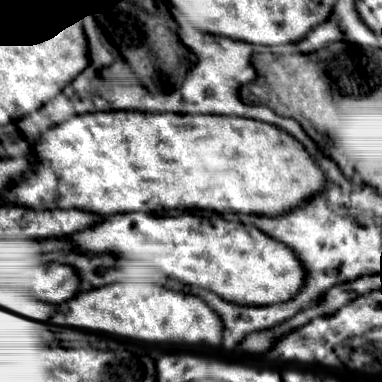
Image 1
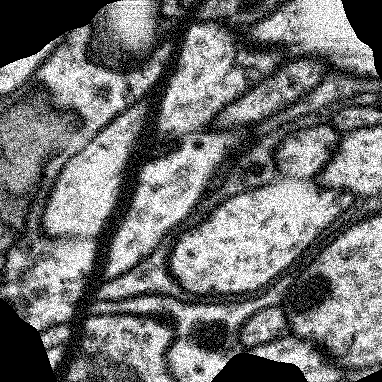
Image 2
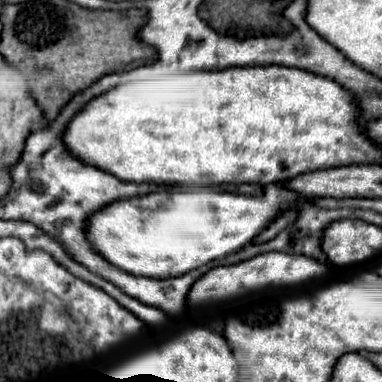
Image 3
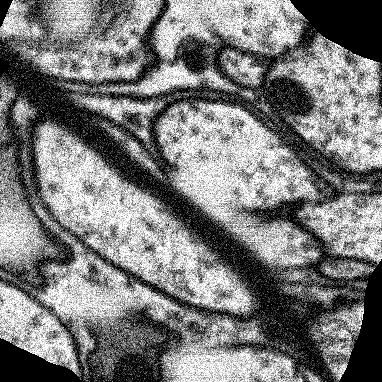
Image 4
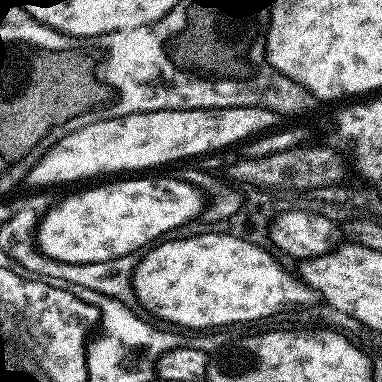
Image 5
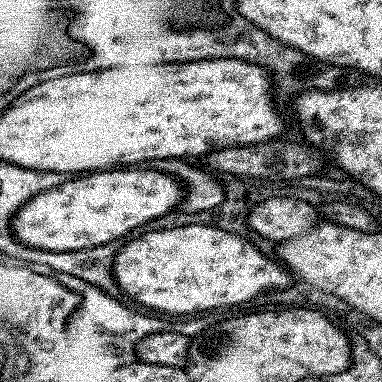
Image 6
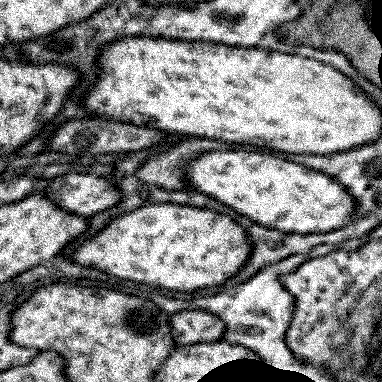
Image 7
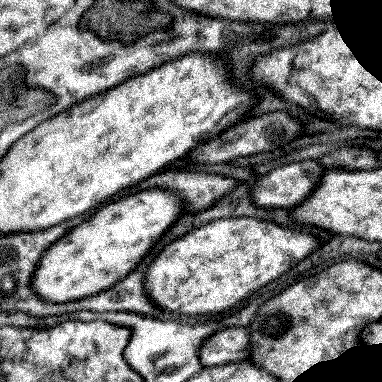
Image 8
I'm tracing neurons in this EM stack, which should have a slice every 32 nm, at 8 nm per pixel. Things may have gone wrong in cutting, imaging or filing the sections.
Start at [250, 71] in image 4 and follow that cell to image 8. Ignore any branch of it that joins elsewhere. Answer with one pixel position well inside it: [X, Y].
[226, 345]

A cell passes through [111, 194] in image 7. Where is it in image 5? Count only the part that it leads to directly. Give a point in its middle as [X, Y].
[301, 235]

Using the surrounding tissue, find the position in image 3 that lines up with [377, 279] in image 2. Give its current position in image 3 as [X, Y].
[330, 339]

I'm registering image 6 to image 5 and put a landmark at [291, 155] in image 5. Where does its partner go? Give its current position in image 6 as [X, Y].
[278, 147]

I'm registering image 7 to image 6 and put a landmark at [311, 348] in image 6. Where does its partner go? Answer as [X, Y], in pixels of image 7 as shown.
[45, 323]

